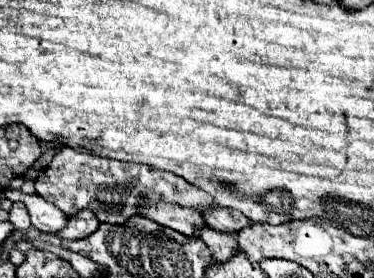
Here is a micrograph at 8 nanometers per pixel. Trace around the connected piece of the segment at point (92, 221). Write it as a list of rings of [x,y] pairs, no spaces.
[[[82,210],[74,216],[68,216],[66,226],[58,232],[58,238],[64,240],[78,240],[78,238],[86,238],[90,232],[94,232],[98,228],[98,218],[94,216],[94,212],[90,210]]]

